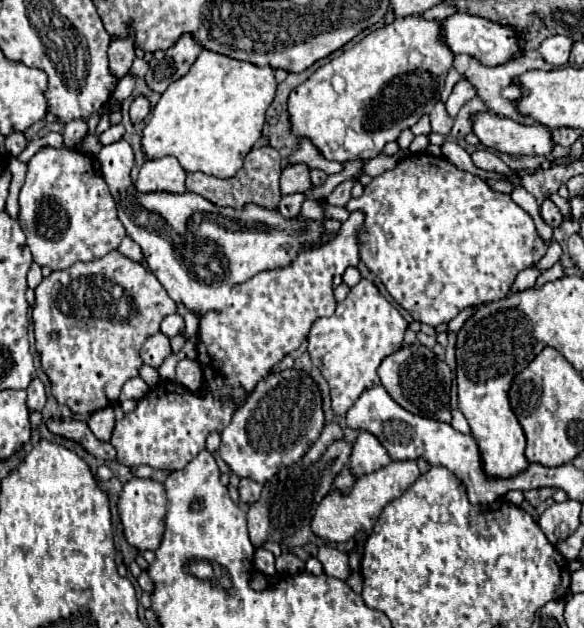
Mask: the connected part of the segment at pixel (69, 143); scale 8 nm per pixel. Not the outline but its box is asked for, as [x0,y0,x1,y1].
[64,119,88,147]

